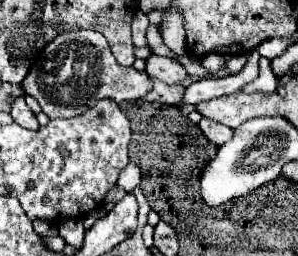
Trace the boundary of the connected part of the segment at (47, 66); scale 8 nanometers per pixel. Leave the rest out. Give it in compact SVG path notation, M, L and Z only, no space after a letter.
M78 29L78 31L60 33L52 43L46 45L42 55L38 57L38 61L34 63L34 67L30 69L30 73L22 81L22 87L24 87L26 95L34 97L40 103L42 111L50 119L56 119L56 117L82 115L84 111L92 109L100 99L112 99L116 103L122 103L128 99L140 99L152 91L152 79L144 71L136 71L134 67L118 65L114 55L110 53L110 45L106 43L102 33L96 33L92 29Z

